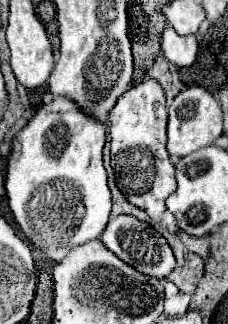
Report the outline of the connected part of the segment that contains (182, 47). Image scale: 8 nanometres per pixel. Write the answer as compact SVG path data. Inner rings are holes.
M165 28L163 36L161 36L161 54L165 56L167 62L179 66L179 68L187 68L195 62L197 58L197 38L195 36L179 36L173 28ZM171 40L173 40L173 48L171 48Z

